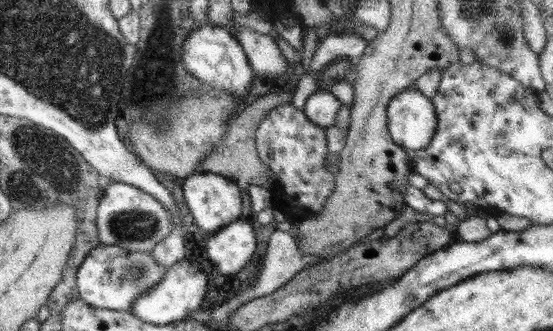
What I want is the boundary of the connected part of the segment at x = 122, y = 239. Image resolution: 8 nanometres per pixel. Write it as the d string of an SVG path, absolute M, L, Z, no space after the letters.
M112 181L106 184L99 196L96 224L100 245L121 246L126 251L151 252L174 230L175 224L162 202L135 186Z

